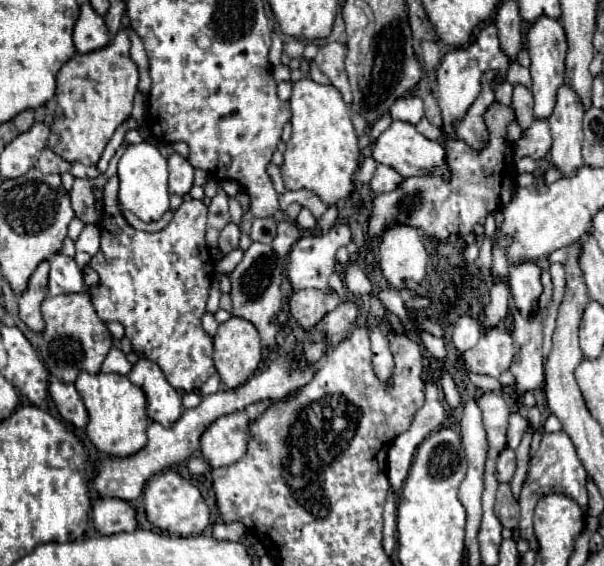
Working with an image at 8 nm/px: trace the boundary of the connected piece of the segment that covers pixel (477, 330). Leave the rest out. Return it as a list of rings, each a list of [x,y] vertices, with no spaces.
[[[469,313],[461,315],[457,323],[453,325],[453,345],[457,351],[469,351],[479,341],[479,335],[483,333],[481,323],[471,317]]]

